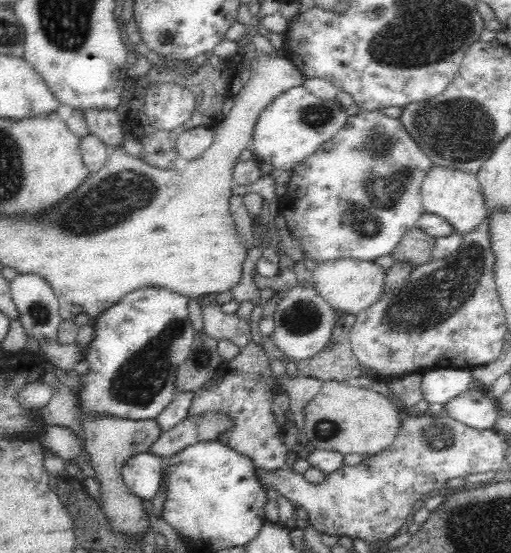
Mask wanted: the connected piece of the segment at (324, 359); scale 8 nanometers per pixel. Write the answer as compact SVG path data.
M340 313L334 323L330 341L312 357L296 361L300 376L315 377L323 382L351 382L361 375L361 365L351 348L354 314Z

